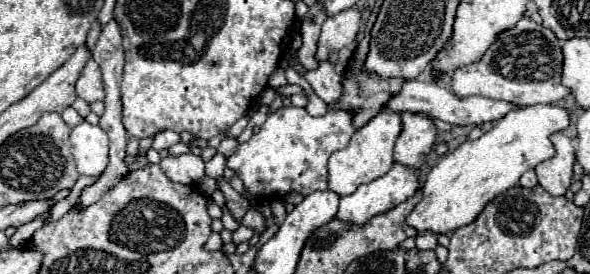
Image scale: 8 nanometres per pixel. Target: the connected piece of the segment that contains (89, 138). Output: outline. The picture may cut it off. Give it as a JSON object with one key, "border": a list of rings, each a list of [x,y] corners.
{"border":[[[87,121],[75,125],[71,131],[71,153],[81,175],[99,177],[107,167],[107,151],[109,139],[99,125],[89,125]]]}

